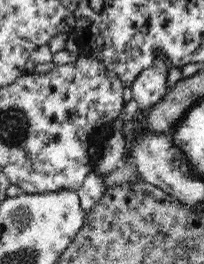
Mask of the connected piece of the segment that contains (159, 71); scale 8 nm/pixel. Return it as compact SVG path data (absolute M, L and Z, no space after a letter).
M169 57L155 60L149 67L139 72L139 76L131 84L132 104L136 110L149 110L155 106L168 91L167 74L175 64L171 64Z

